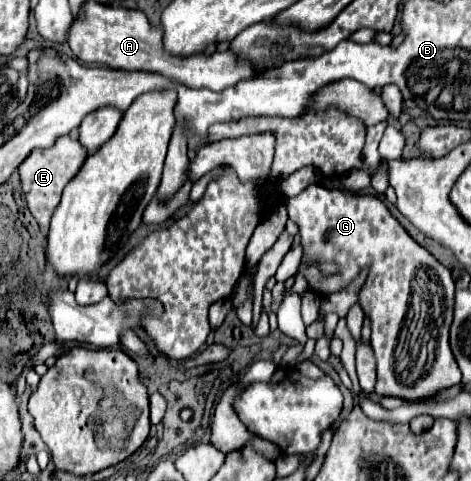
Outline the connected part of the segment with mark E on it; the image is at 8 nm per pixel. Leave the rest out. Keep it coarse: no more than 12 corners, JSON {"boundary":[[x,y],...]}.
{"boundary":[[59,136],[19,164],[29,210],[41,226],[87,152]]}

